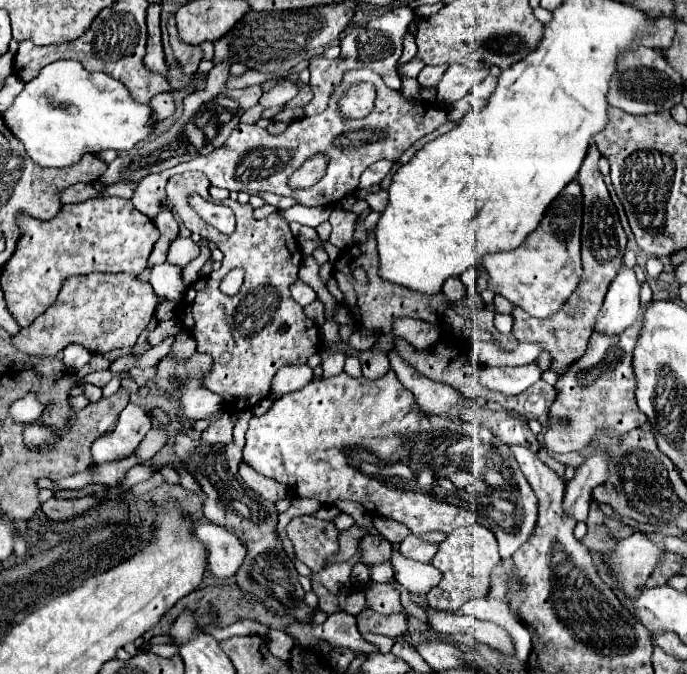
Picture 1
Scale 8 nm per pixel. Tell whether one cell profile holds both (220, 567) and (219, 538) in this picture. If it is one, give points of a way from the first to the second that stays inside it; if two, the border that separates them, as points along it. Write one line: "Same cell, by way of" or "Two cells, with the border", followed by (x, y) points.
Same cell, by way of (219, 553)

